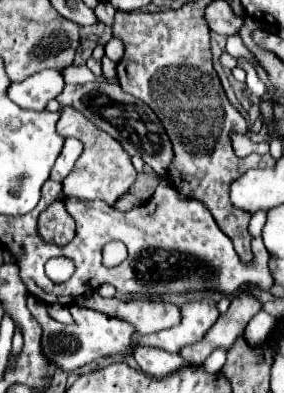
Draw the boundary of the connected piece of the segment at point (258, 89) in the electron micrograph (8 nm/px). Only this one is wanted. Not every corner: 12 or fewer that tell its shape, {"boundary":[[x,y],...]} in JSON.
{"boundary":[[237,58],[237,66],[245,70],[245,84],[255,96],[263,96],[265,84],[257,68],[247,60]]}

